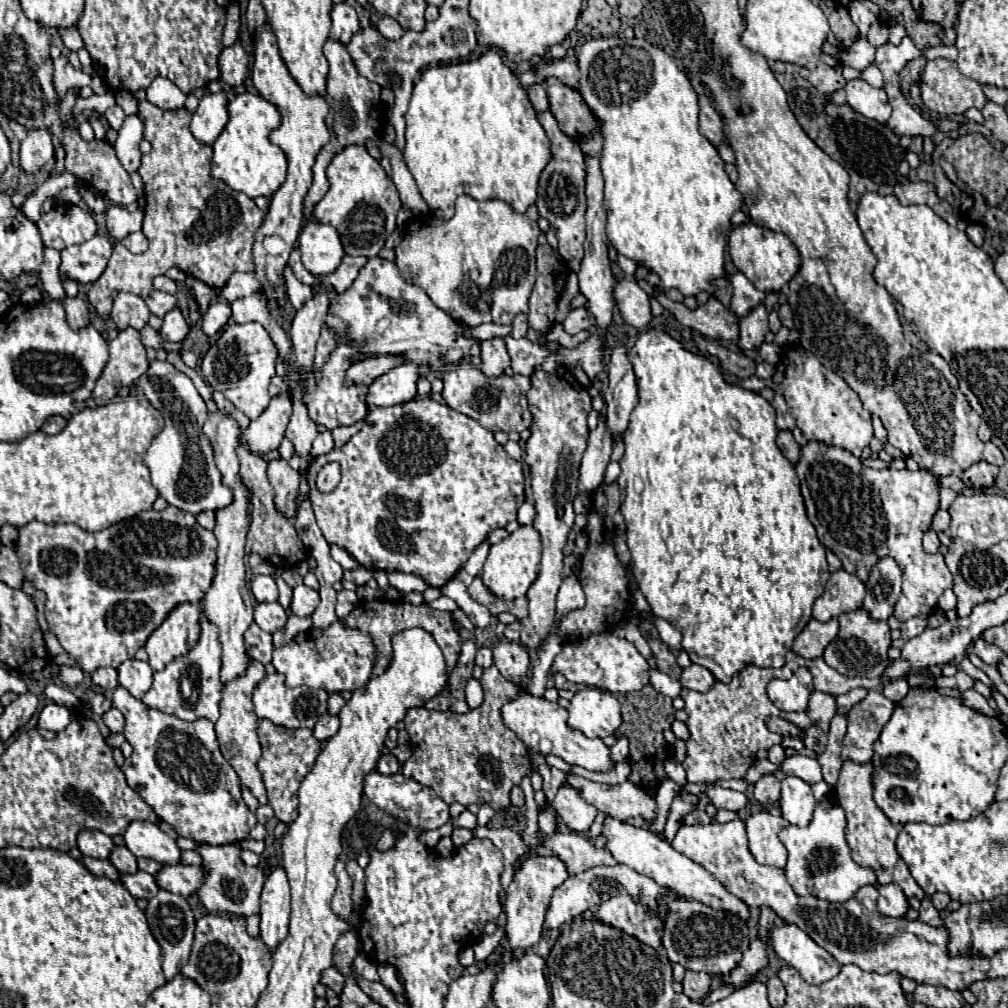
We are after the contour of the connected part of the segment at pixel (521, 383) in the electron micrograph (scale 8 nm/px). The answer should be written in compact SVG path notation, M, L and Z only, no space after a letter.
M458 364L458 366L450 366L442 374L442 380L444 380L442 398L446 400L446 404L452 410L478 420L490 432L496 432L496 430L522 432L530 428L532 414L530 414L528 398L526 398L530 390L530 378L520 374L514 374L512 378L506 374L500 378L488 378L484 376L482 370L478 370L472 364Z

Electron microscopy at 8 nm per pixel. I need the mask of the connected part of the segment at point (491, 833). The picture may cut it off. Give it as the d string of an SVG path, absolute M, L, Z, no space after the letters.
M478 826L476 828L478 836L488 838L496 848L504 852L504 874L502 874L502 890L508 888L508 880L512 880L514 872L514 862L522 856L522 852L536 852L541 856L554 856L551 850L538 845L534 850L522 840L518 832L512 828L488 828L488 826Z

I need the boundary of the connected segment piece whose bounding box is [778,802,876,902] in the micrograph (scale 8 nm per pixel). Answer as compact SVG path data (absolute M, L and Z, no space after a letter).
M820 802L808 826L786 826L780 830L780 842L788 850L786 878L798 896L820 896L828 902L844 902L856 894L856 888L876 884L872 868L862 868L850 858L846 844L846 816L836 802Z

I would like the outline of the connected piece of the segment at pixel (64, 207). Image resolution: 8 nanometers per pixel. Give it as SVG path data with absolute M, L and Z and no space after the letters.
M56 204L36 222L44 246L62 250L68 244L80 244L96 234L96 220L90 210L74 204Z

